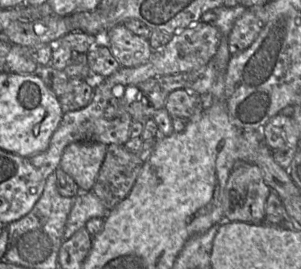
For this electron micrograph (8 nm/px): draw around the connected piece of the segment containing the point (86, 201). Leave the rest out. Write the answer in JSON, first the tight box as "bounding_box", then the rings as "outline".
{"bounding_box":[64,191,108,241],"outline":[[[93,191],[81,192],[74,198],[74,204],[64,231],[64,241],[70,239],[81,228],[84,228],[91,218],[104,219],[108,212]]]}

